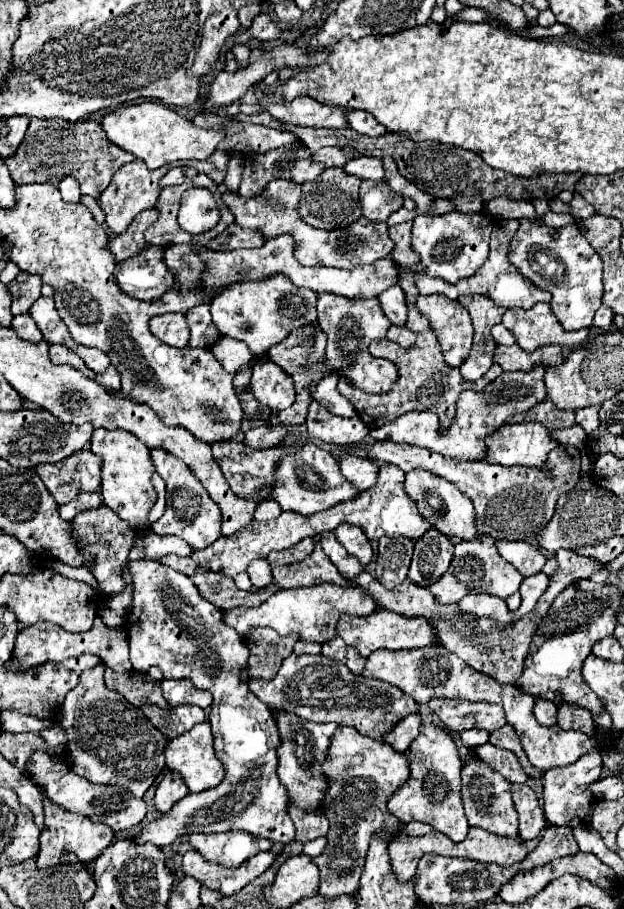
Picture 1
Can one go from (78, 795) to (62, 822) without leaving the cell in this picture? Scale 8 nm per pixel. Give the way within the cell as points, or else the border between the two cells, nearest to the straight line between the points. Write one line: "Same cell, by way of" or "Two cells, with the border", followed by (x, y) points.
Two cells, with the border (47, 798), (53, 804), (64, 808), (65, 812), (84, 816), (94, 823), (108, 825), (117, 836)

